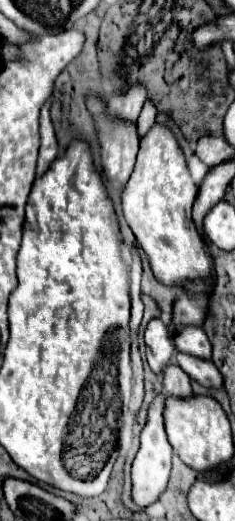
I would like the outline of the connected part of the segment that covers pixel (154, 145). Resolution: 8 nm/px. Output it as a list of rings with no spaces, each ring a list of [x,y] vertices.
[[[154,123],[140,141],[134,173],[122,191],[122,213],[134,231],[156,279],[166,285],[182,285],[188,277],[206,277],[212,259],[192,223],[192,203],[198,187],[194,185],[182,147],[166,125]]]

